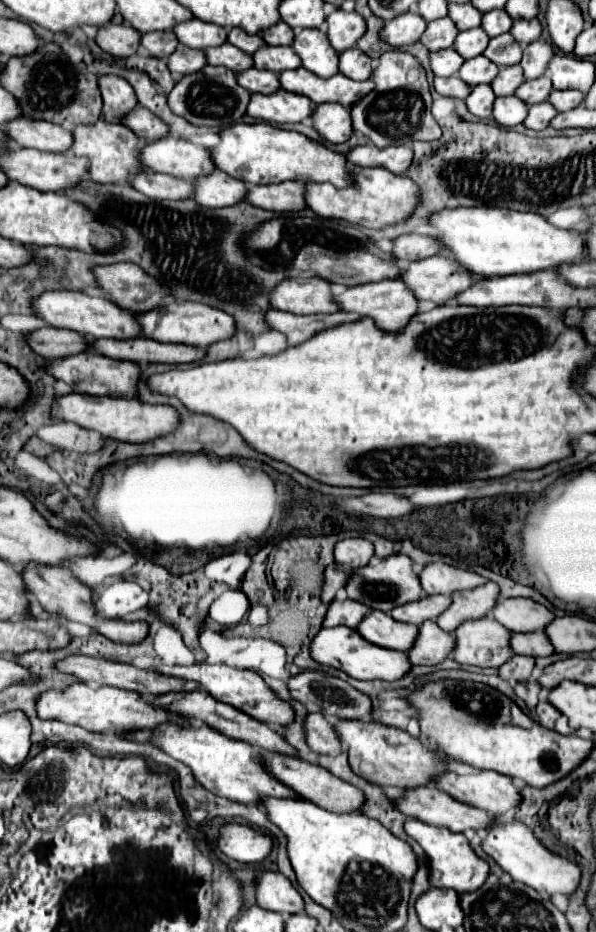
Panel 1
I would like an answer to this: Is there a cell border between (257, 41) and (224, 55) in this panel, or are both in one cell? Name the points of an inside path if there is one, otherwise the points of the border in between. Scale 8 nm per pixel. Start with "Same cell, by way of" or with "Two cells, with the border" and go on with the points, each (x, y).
Two cells, with the border (228, 41), (230, 44), (236, 46), (236, 48), (239, 48), (240, 50), (246, 52), (246, 54), (252, 55)

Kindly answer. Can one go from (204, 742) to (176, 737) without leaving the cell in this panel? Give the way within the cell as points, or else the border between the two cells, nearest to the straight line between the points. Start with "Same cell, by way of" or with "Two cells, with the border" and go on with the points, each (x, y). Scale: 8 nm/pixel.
Same cell, by way of (190, 745)

